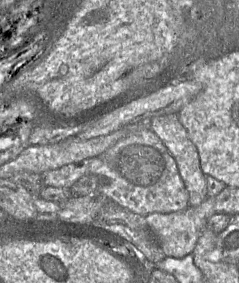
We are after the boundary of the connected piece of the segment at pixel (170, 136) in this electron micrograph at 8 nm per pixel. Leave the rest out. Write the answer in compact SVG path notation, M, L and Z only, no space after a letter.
M178 114L153 117L148 126L175 159L188 192L189 206L201 204L207 198L206 175L202 172L197 148L188 137Z

